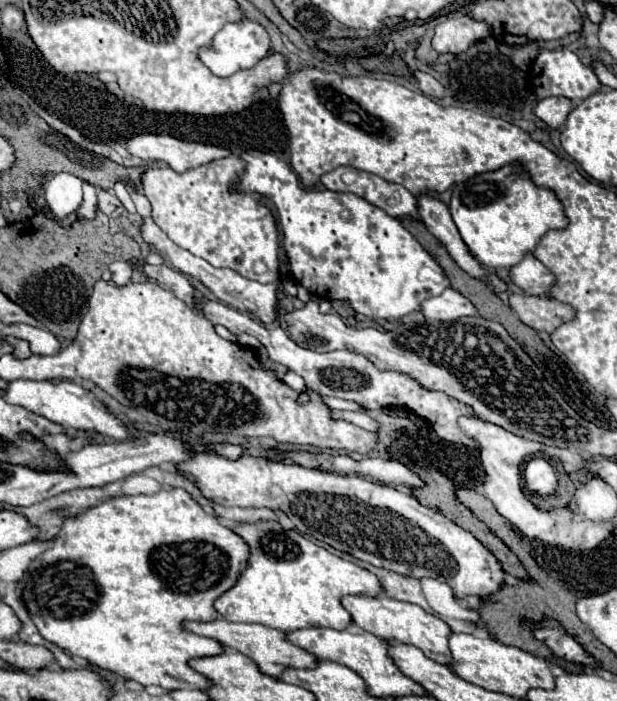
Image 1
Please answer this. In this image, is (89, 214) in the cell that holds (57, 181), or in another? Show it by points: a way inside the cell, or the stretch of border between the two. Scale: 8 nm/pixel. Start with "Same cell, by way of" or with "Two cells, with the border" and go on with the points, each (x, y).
Two cells, with the border (74, 216), (78, 207), (82, 203), (82, 187), (84, 183)

